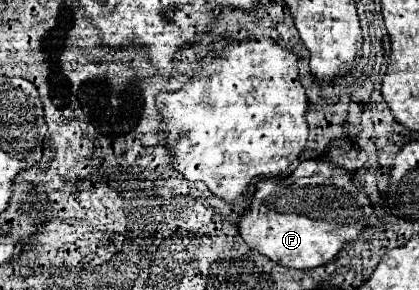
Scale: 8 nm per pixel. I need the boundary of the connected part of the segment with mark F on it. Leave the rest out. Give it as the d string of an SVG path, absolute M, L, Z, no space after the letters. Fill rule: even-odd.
M305 159L289 177L255 183L249 209L239 217L239 235L275 263L311 269L333 261L347 241L367 229L367 221L379 221L379 217L367 195L353 185L351 175L333 163Z

